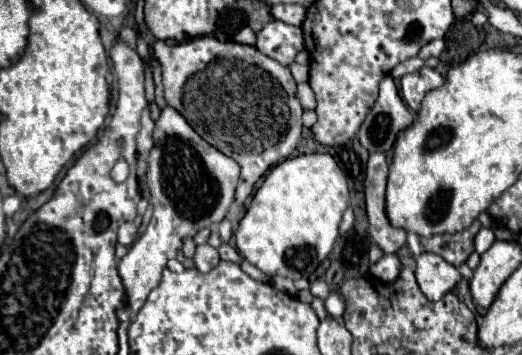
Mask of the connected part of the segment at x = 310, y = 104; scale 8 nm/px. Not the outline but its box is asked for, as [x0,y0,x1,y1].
[297,82,315,110]

